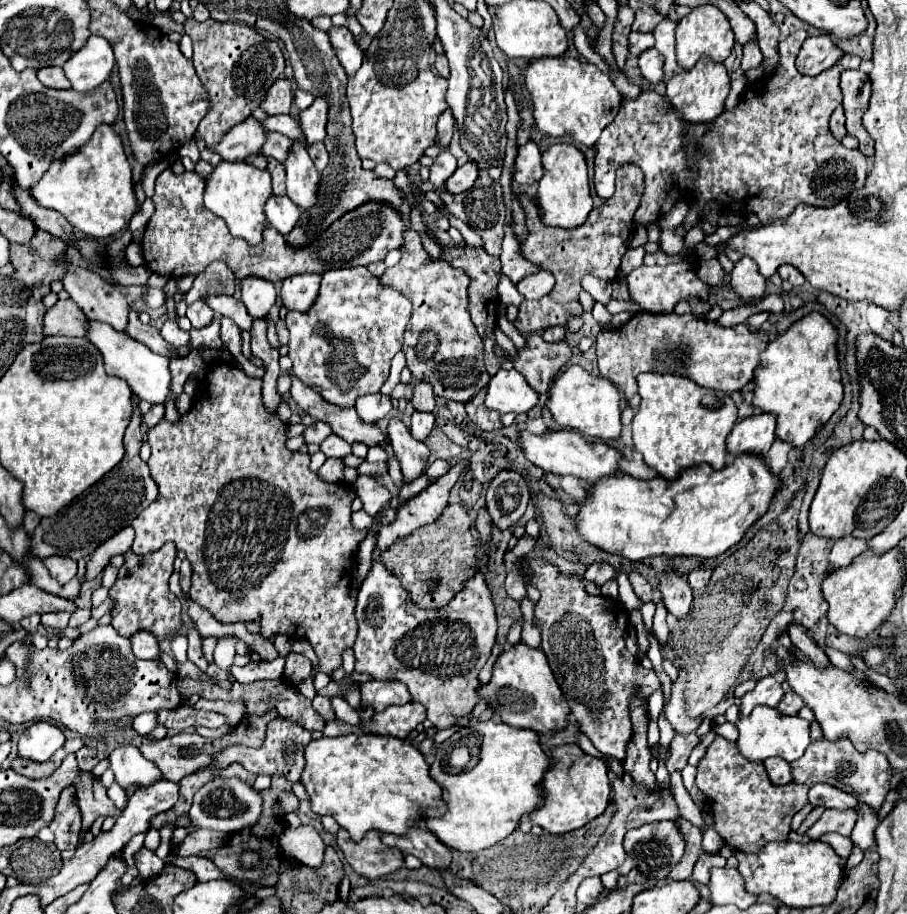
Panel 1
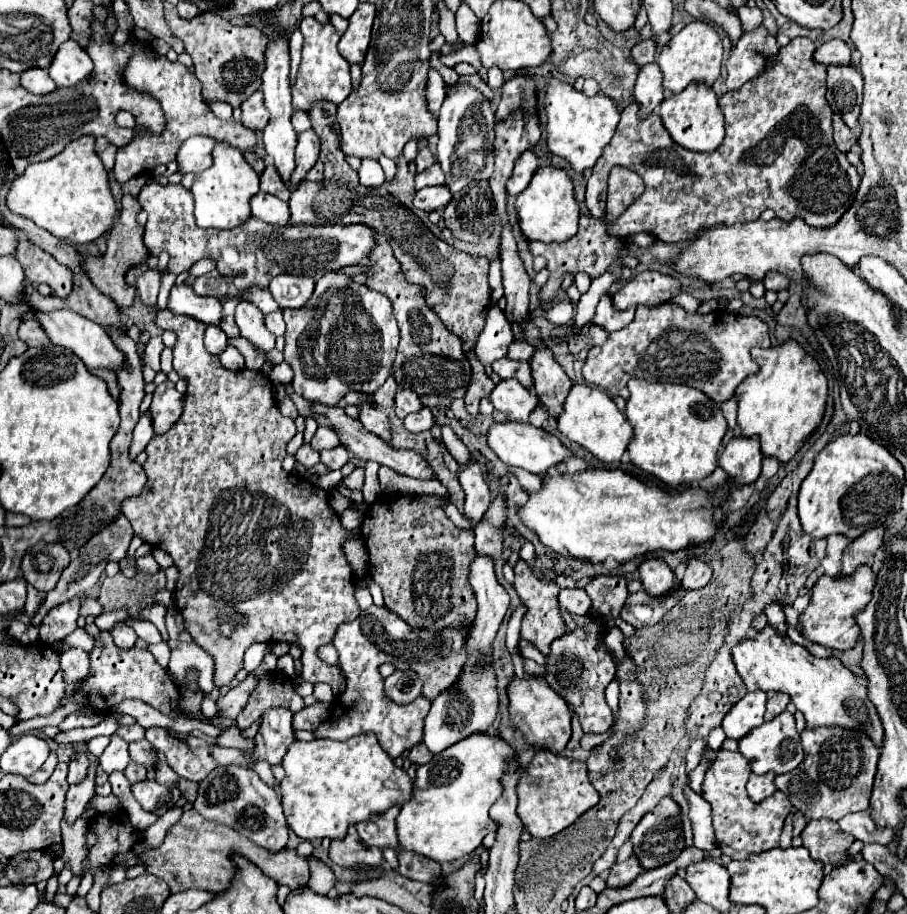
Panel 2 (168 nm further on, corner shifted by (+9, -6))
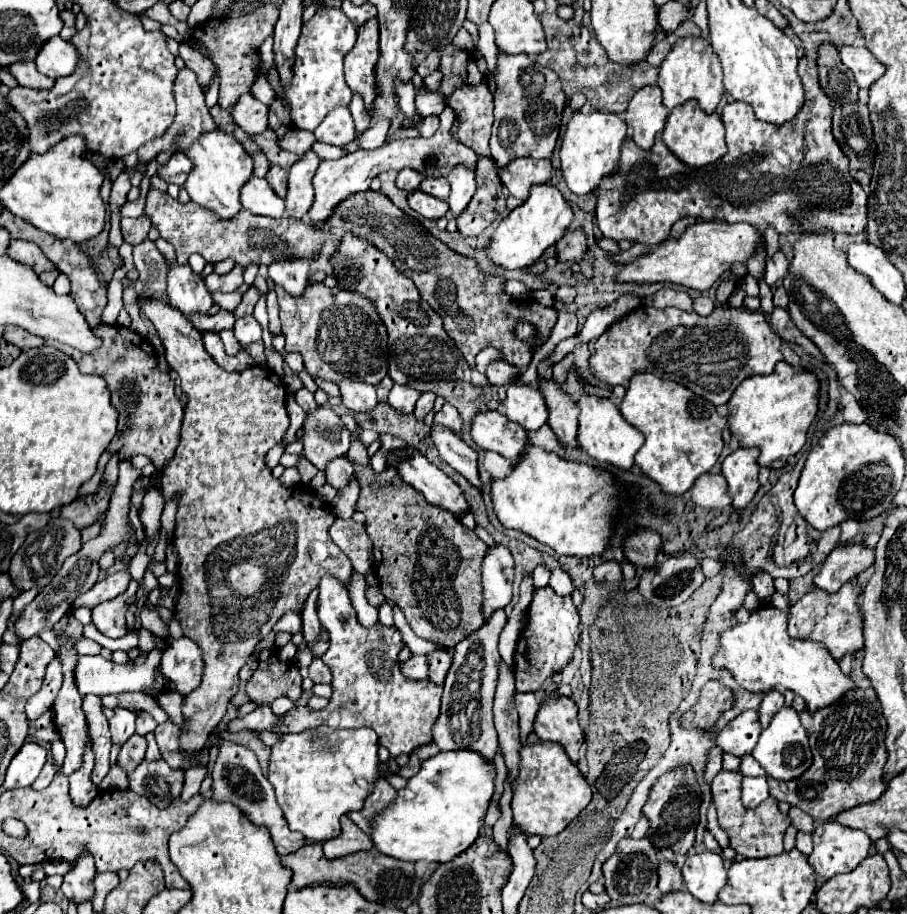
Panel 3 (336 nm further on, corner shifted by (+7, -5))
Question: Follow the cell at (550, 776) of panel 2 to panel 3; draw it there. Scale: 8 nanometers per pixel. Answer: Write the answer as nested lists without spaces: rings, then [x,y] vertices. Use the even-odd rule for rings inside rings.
[[[536,742],[524,746],[520,752],[520,776],[514,784],[512,812],[514,822],[520,824],[524,834],[556,836],[560,834],[592,800],[590,784],[578,766],[566,756],[564,748],[556,742]]]

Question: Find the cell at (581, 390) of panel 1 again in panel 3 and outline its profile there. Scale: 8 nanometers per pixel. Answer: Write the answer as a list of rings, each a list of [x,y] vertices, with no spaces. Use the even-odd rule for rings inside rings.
[[[582,394],[576,404],[580,408],[578,436],[576,436],[578,446],[582,450],[586,450],[592,458],[596,458],[598,462],[606,462],[606,464],[626,468],[626,470],[632,468],[634,454],[644,444],[644,436],[640,434],[640,430],[636,430],[632,424],[628,424],[624,420],[624,416],[620,416],[620,408],[616,406],[616,402],[612,398]]]

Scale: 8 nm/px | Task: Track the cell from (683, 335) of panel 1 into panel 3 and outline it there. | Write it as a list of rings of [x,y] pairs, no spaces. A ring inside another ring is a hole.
[[[638,306],[628,316],[622,316],[616,320],[594,344],[594,354],[590,356],[590,372],[596,380],[608,384],[608,386],[624,386],[628,388],[628,382],[638,372],[650,372],[662,380],[674,380],[698,396],[710,400],[714,406],[726,404],[736,390],[736,386],[752,376],[752,374],[770,374],[774,370],[774,364],[782,360],[780,354],[780,336],[772,332],[768,320],[760,310],[740,310],[740,308],[726,308],[716,306],[716,310],[710,316],[700,316],[696,312],[684,312],[678,308],[652,308],[652,306]]]

